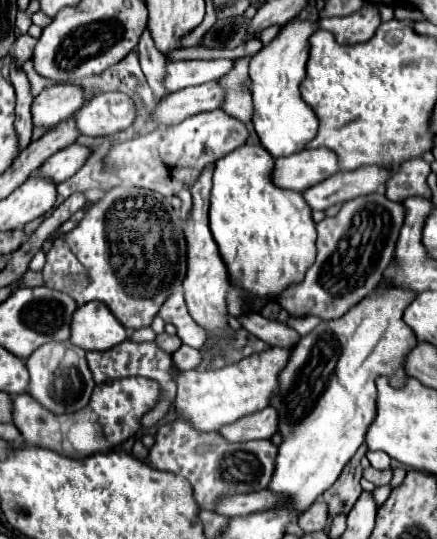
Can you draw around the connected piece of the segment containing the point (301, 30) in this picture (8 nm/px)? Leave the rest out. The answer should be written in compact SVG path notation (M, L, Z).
M293 19L285 23L275 39L265 45L249 63L249 75L253 81L253 125L261 139L261 145L273 157L285 157L297 153L317 133L317 117L313 109L301 99L299 85L305 79L305 63L309 55L309 37L317 31L317 21Z

